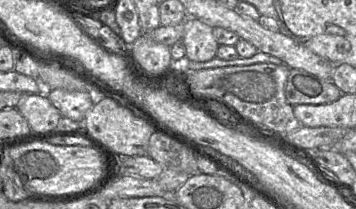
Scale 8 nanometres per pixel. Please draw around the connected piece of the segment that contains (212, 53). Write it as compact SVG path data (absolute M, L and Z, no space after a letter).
M188 17L183 24L181 41L185 46L186 60L205 62L215 58L219 44L213 35L213 28L194 17Z

